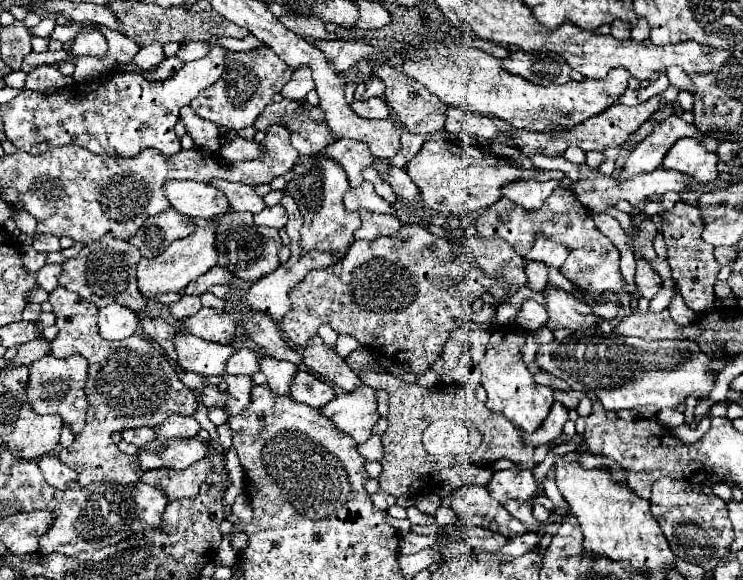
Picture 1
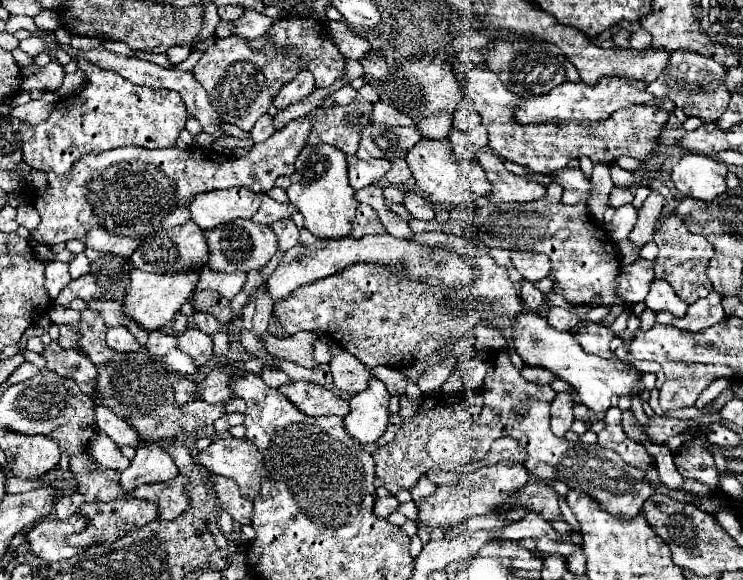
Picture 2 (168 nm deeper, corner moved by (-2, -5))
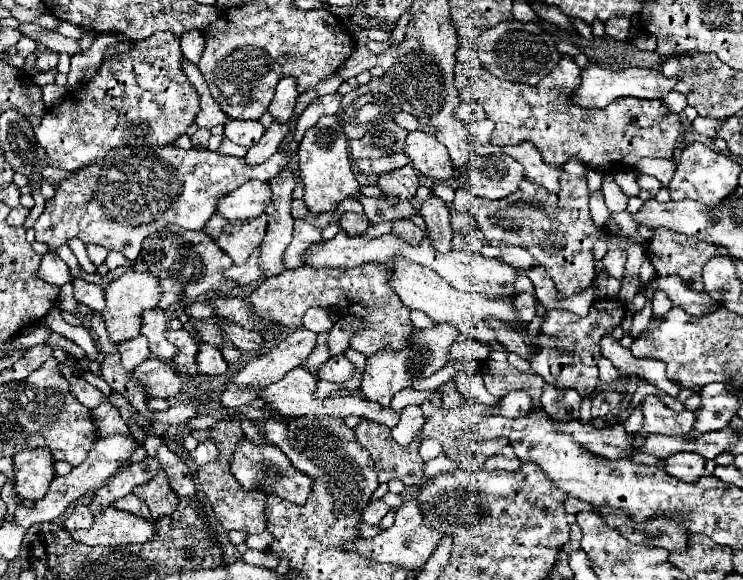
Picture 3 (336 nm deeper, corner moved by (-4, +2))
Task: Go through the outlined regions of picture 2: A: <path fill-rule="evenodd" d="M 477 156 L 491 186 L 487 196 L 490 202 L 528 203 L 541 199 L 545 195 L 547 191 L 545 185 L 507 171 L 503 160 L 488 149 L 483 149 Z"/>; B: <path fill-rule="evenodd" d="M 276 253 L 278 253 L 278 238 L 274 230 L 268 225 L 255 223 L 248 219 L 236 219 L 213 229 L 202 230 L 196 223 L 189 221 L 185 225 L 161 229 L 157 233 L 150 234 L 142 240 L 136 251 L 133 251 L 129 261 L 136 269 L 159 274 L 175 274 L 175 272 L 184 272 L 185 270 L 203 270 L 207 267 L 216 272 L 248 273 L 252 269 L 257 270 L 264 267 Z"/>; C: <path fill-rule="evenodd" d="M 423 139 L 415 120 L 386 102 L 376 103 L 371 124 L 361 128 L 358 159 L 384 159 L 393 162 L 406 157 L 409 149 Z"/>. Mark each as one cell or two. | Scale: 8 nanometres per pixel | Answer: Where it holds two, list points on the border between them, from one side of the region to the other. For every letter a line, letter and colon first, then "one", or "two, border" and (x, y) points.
A: one
B: two, border (203, 230), (202, 234), (209, 250), (208, 266)
C: two, border (371, 123), (407, 125), (416, 128)

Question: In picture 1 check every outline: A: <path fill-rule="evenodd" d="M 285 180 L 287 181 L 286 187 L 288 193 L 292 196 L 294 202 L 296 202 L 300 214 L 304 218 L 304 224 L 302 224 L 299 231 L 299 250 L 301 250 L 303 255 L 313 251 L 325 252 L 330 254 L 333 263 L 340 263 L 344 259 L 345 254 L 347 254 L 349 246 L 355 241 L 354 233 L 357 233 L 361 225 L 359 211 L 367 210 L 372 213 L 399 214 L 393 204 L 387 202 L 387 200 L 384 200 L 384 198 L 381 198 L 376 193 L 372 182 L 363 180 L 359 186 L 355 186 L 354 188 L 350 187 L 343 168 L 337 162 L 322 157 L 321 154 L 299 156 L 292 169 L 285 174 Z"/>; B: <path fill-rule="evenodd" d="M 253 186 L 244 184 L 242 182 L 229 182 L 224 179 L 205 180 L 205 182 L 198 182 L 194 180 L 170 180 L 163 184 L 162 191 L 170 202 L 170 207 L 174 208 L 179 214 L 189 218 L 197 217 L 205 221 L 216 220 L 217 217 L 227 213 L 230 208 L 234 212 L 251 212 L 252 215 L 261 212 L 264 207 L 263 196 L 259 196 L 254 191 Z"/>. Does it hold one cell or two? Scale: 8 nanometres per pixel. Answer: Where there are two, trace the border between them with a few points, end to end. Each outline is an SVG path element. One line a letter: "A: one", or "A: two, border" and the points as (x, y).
A: two, border (350, 187), (342, 196), (342, 203), (350, 211), (358, 212)
B: two, border (204, 182), (217, 187), (224, 194), (230, 207)

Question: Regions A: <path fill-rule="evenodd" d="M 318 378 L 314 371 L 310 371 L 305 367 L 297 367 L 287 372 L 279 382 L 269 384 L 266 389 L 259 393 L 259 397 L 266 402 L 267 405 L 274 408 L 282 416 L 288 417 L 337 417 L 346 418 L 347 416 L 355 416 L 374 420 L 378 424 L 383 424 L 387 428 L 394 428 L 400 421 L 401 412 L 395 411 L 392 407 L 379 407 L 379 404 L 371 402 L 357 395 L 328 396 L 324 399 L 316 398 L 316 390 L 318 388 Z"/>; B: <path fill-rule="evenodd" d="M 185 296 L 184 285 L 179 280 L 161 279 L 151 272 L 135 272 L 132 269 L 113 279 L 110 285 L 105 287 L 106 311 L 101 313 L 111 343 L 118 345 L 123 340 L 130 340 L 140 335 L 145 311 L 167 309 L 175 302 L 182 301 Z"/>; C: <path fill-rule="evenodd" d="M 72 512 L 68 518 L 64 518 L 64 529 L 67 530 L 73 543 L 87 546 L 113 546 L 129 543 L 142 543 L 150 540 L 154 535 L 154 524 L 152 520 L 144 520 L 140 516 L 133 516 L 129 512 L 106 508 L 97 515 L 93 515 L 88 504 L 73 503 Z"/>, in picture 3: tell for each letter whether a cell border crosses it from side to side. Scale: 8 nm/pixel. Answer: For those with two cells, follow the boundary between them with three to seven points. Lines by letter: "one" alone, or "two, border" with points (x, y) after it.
A: one
B: two, border (161, 279), (159, 283), (162, 295), (157, 304), (159, 308)
C: two, border (93, 515), (88, 528), (70, 528), (67, 531)

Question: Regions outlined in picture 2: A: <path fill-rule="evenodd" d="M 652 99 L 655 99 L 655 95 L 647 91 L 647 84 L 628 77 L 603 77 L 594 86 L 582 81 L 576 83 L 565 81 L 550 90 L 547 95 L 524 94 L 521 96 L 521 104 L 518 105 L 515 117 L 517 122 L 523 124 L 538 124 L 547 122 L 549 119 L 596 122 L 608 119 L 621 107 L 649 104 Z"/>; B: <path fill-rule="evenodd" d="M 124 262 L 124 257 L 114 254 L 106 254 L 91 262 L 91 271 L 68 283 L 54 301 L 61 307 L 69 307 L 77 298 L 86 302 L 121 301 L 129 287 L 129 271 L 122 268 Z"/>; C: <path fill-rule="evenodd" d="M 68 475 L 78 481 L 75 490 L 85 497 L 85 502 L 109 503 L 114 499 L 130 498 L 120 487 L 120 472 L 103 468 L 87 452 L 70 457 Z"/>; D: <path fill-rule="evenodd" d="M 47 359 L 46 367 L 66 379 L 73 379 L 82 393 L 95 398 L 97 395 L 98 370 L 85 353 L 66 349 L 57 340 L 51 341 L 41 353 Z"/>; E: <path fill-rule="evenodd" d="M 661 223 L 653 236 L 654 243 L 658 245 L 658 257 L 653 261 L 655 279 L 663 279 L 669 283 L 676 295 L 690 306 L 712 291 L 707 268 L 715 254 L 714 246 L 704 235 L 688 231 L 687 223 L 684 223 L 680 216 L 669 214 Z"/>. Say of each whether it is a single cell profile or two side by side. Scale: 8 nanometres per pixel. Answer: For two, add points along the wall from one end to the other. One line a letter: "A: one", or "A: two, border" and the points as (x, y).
A: one
B: one
C: one
D: one
E: one

